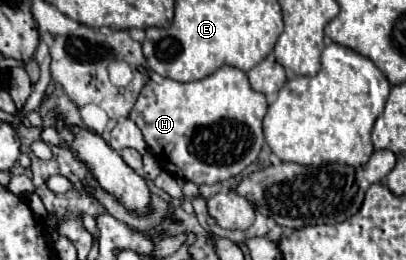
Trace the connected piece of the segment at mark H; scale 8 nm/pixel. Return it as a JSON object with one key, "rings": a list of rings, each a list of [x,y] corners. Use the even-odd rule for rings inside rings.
{"rings":[[[223,65],[213,75],[199,81],[189,83],[179,83],[173,79],[163,79],[161,83],[149,81],[141,89],[137,103],[129,113],[129,119],[141,129],[151,153],[155,155],[159,165],[163,165],[161,167],[163,171],[173,173],[181,179],[189,179],[195,185],[213,185],[239,175],[245,167],[249,167],[257,159],[265,143],[261,123],[267,113],[267,105],[269,105],[267,97],[251,89],[245,71]]]}

